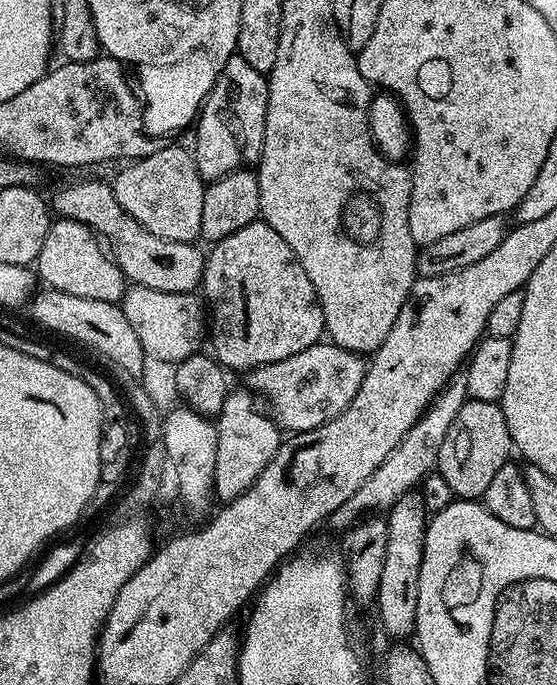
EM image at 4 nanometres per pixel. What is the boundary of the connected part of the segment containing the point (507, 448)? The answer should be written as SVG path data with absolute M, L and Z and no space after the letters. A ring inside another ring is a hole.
M470 398L462 406L462 410L458 410L454 422L450 422L450 430L446 430L442 450L438 450L435 471L440 472L442 478L446 478L453 497L461 500L480 500L486 494L486 486L490 486L494 474L498 474L498 470L502 470L502 466L509 463L511 456L508 455L513 455L513 452L510 430L506 426L506 418L502 414L499 403Z

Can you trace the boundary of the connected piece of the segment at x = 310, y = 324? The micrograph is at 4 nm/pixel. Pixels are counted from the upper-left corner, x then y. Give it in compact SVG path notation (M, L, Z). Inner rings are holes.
M258 218L250 226L242 226L242 230L234 230L234 234L215 241L211 248L212 253L209 251L204 261L202 296L206 301L207 311L210 313L210 340L212 336L213 348L211 351L225 369L244 368L243 370L251 370L258 366L266 366L270 362L282 362L282 358L290 358L294 354L298 354L298 350L306 350L310 346L321 343L325 331L320 299L314 294L314 286L310 286L310 278L306 278L306 270L302 270L298 258L294 258L294 250L290 250L290 246L286 246L282 234L277 234L270 225L264 223L263 219Z

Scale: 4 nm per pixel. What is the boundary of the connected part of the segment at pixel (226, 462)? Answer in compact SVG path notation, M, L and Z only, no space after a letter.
M229 391L222 410L215 417L218 450L214 470L214 496L217 501L227 502L247 492L249 486L266 470L270 458L280 448L282 429L267 411L260 409L261 401L251 391Z

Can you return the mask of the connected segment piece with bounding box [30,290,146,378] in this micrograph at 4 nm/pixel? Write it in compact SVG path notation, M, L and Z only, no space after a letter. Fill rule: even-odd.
M37 291L30 300L32 316L42 327L52 332L61 332L80 344L97 348L110 363L117 364L122 371L129 372L135 378L145 371L146 357L142 342L134 332L134 327L126 320L126 314L119 303L102 302L98 298L78 298L78 294L43 291Z

